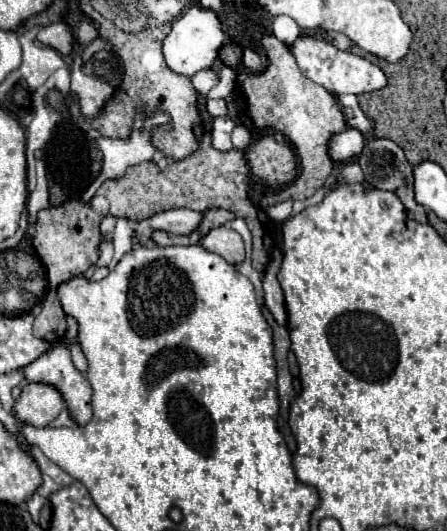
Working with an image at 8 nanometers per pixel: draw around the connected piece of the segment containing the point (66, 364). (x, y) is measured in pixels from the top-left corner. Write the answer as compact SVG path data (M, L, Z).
M59 343L51 345L49 351L45 351L35 363L31 363L31 365L27 365L27 367L23 369L23 375L25 375L31 383L47 383L47 385L53 385L53 387L61 393L61 397L63 397L63 401L65 401L65 405L67 405L67 409L69 409L71 419L73 419L77 425L87 425L87 423L89 423L89 419L91 419L91 415L93 415L93 413L91 413L91 385L89 385L89 381L75 369L75 365L73 365L73 361L71 361L69 349L65 349L65 347L59 345Z

